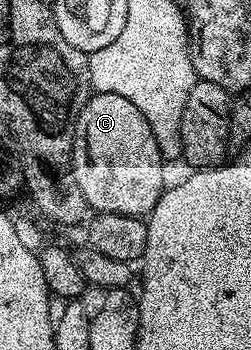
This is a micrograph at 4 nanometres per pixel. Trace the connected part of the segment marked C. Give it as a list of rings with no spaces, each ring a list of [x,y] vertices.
[[[90,93],[73,129],[71,165],[79,189],[93,212],[144,219],[167,189],[167,163],[161,157],[159,144],[155,144],[155,132],[151,132],[143,112],[127,96]]]

